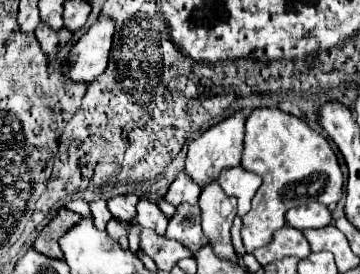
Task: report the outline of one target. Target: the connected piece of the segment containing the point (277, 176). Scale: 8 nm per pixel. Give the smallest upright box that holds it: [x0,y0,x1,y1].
[242,107,342,253]

